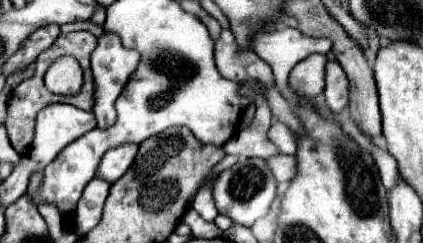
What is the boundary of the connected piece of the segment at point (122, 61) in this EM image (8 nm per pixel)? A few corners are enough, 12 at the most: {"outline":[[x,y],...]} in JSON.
{"outline":[[103,34],[91,54],[97,128],[115,124],[115,100],[139,56]]}

